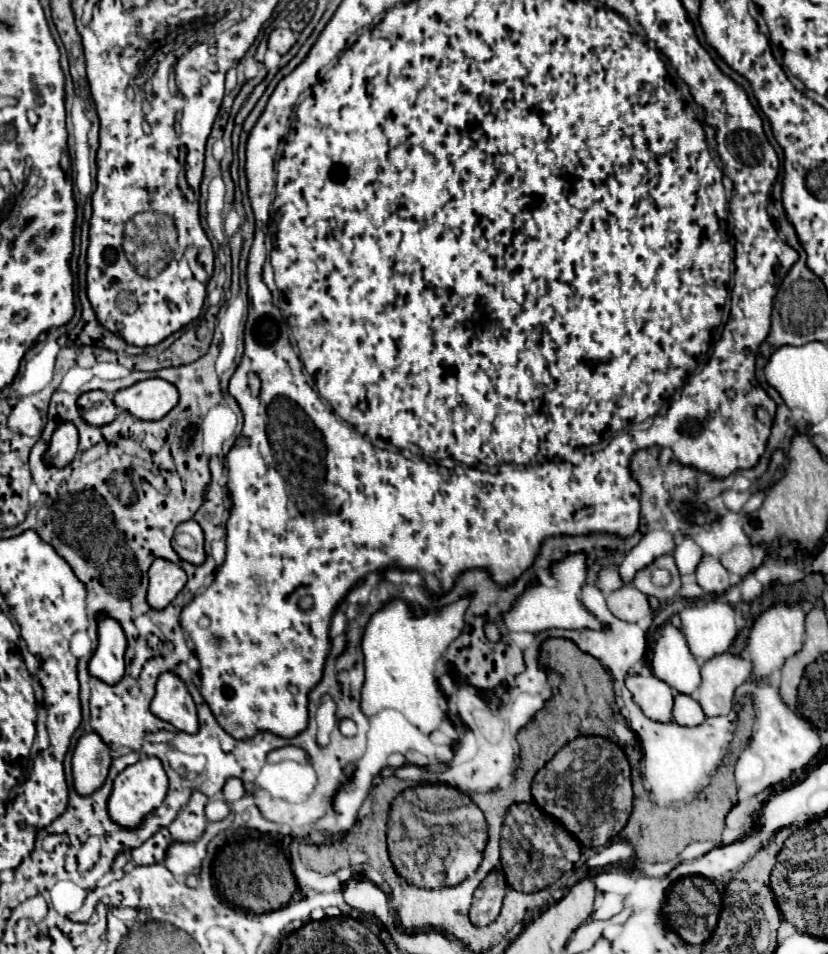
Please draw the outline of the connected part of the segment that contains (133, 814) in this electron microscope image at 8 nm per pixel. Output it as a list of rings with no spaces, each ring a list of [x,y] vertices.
[[[156,757],[140,759],[138,763],[126,767],[114,779],[114,789],[112,789],[110,799],[108,799],[110,819],[124,829],[136,829],[150,811],[154,811],[156,807],[162,805],[162,801],[166,797],[166,789],[168,789],[168,777],[162,769],[160,759],[156,759]]]

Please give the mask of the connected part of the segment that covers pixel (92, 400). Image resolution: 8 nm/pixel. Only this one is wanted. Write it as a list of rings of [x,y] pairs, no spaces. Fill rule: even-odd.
[[[88,391],[78,397],[78,411],[88,425],[102,427],[116,419],[118,409],[104,391]]]

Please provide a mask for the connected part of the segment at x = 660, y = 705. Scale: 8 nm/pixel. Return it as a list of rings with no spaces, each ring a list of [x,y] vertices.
[[[636,675],[636,677],[626,679],[626,687],[646,717],[658,723],[672,721],[674,689],[670,685],[666,685],[654,675],[648,675],[648,677]]]

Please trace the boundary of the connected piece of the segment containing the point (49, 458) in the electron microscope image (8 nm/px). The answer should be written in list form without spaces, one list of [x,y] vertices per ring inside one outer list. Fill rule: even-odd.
[[[64,423],[60,425],[48,445],[46,451],[46,463],[52,467],[66,467],[72,463],[74,455],[78,449],[78,431],[72,423]]]

